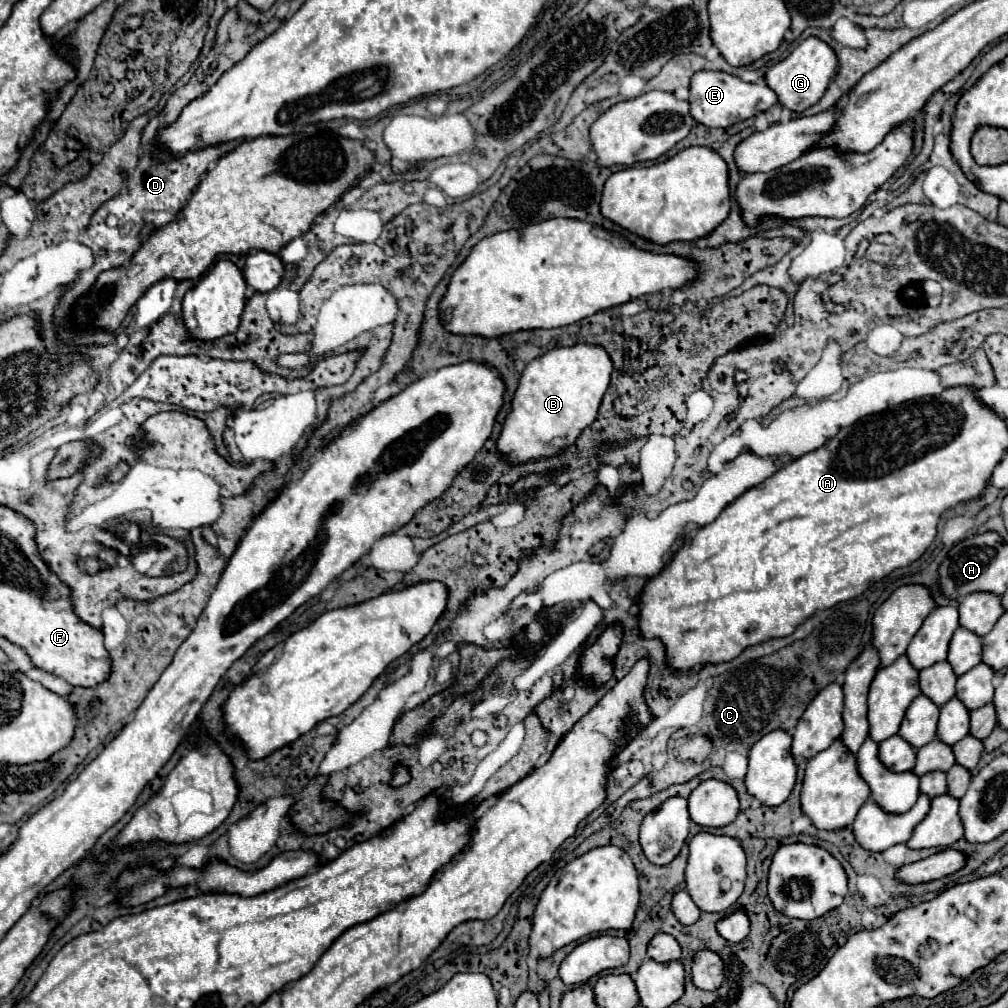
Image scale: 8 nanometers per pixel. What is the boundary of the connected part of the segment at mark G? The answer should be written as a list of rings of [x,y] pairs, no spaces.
[[[808,37],[784,61],[768,69],[766,83],[778,95],[780,105],[788,107],[790,111],[802,113],[822,99],[832,77],[836,75],[836,69],[838,69],[838,59],[834,49],[818,37]]]

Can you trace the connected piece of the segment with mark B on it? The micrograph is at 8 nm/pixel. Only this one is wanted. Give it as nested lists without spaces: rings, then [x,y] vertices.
[[[576,343],[576,347],[558,347],[536,357],[524,369],[516,389],[512,411],[506,417],[498,451],[512,465],[530,459],[550,457],[570,447],[578,435],[596,419],[600,401],[608,389],[612,359],[604,347]]]

